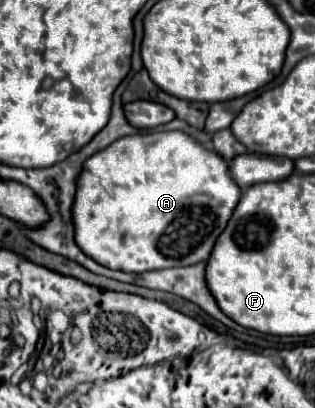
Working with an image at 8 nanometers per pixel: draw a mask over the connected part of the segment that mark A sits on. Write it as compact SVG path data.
M185 132L123 136L83 162L73 198L75 242L101 266L131 274L205 262L217 236L227 226L239 196L239 186L227 174L227 162L215 152L205 150Z

